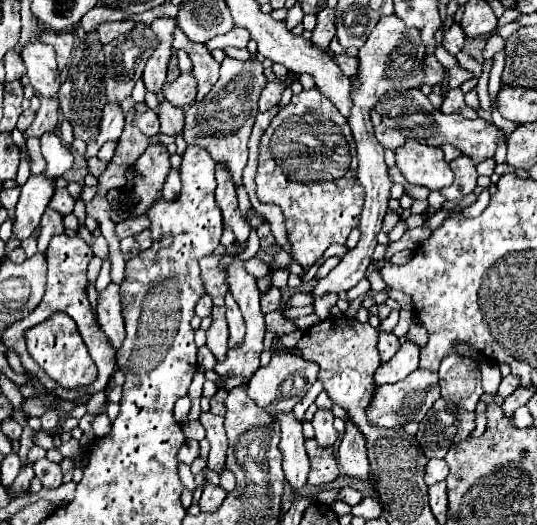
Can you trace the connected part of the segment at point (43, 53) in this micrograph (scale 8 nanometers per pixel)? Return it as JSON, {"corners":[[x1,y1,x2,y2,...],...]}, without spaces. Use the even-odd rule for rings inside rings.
{"corners":[[39,40,27,42,21,46,21,60,27,68,29,84,43,96,57,98,57,90,61,84,55,52,49,44,43,44]]}

